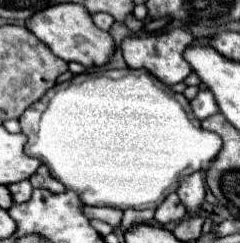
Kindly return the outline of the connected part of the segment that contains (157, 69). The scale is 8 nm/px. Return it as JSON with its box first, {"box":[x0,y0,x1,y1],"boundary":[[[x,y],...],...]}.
{"box":[120,27,194,85],"boundary":[[[174,27],[162,35],[146,35],[146,37],[136,37],[136,35],[128,35],[120,49],[124,55],[124,61],[130,69],[146,69],[150,71],[156,79],[160,79],[164,85],[176,85],[182,83],[188,75],[190,75],[190,65],[184,61],[182,53],[184,49],[194,41],[194,35],[190,29],[184,27]]]}

